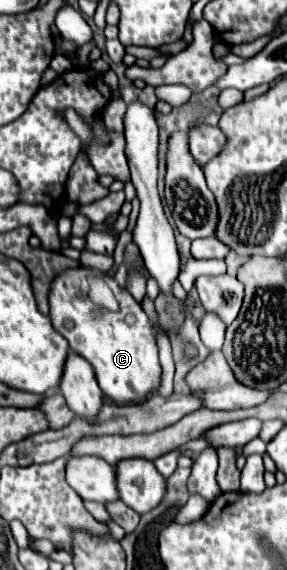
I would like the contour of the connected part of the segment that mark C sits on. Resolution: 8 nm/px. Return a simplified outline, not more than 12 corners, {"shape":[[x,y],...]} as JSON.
{"shape":[[62,272],[50,320],[106,398],[144,404],[162,386],[152,324],[112,276],[120,312]]}

